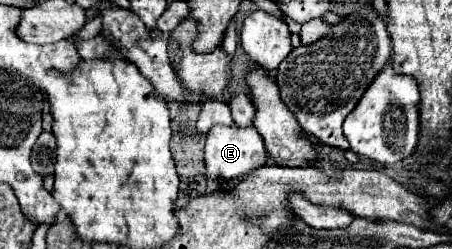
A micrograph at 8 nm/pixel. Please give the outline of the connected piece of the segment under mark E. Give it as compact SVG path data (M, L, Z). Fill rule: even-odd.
M214 125L214 129L206 135L206 171L214 181L244 177L246 173L266 165L268 153L264 149L264 141L254 127L238 127L238 125Z

